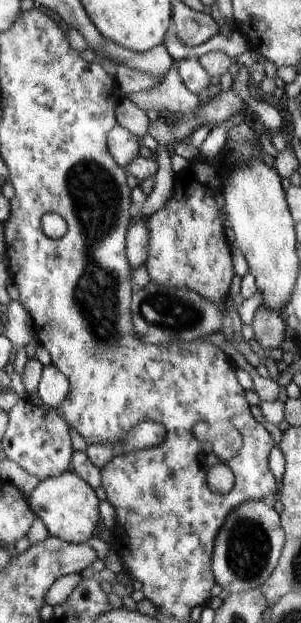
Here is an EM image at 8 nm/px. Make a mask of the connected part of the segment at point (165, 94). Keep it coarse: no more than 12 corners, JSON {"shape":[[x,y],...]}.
{"shape":[[178,65],[153,87],[123,95],[141,110],[184,115],[201,103]]}

